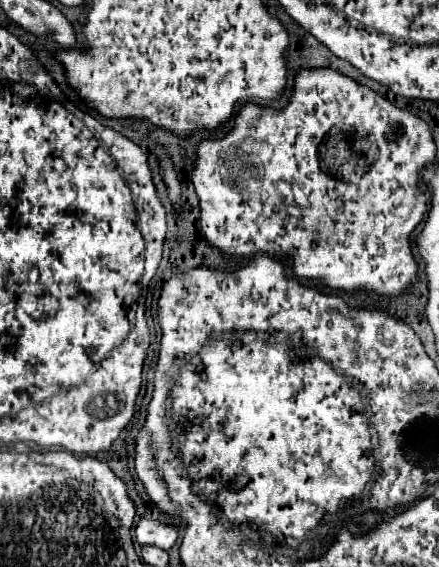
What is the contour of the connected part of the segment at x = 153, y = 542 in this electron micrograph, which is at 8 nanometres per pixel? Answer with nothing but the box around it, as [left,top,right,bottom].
[134,518,176,550]

